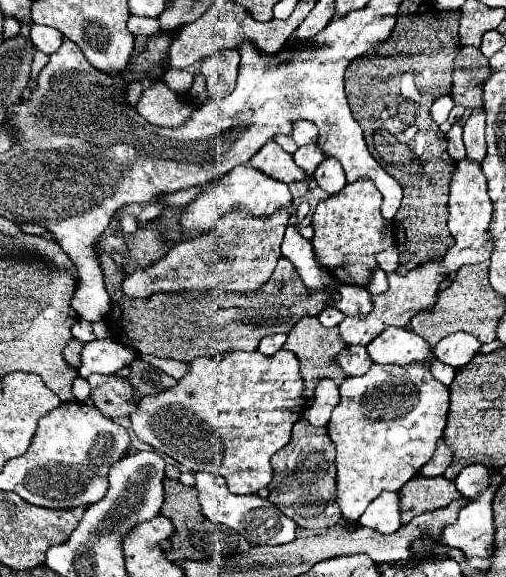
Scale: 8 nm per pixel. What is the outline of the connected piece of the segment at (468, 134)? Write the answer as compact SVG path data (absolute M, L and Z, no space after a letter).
M476 109L466 125L464 125L464 145L466 145L466 159L474 163L482 163L486 157L486 141L484 141L484 111Z

